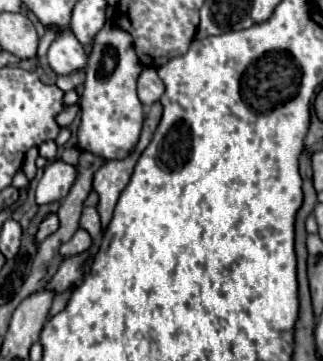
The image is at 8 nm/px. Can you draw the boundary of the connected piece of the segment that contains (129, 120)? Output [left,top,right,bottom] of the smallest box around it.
[78,23,144,161]

